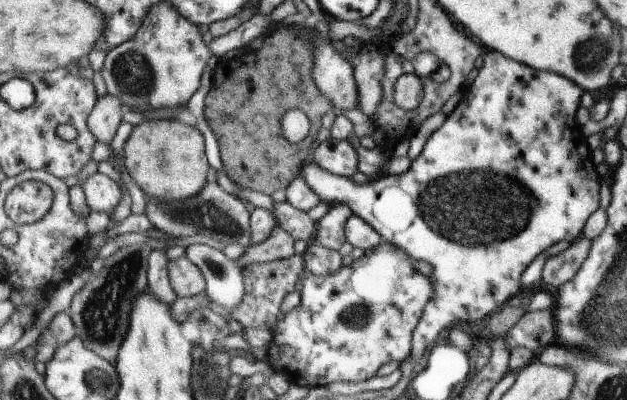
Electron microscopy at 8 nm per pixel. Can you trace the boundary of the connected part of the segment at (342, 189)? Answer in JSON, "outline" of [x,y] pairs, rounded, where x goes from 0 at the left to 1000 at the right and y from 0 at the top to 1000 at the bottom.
{"outline":[[[783,128],[772,143],[772,160],[764,175],[762,188],[748,223],[737,238],[734,260],[710,295],[708,308],[691,330],[670,390],[657,403],[654,420],[638,438],[609,438],[603,448],[589,450],[582,460],[573,463],[558,445],[531,438],[522,433],[515,423],[509,423],[509,413],[490,405],[483,415],[478,438],[486,443],[486,453],[493,458],[493,468],[512,493],[514,505],[525,513],[552,510],[563,523],[568,538],[576,548],[582,548],[612,603],[620,603],[624,613],[643,623],[656,643],[667,653],[678,653],[691,678],[687,680],[687,703],[694,718],[694,738],[686,758],[681,758],[679,778],[675,778],[675,795],[668,808],[665,825],[660,830],[660,875],[656,883],[656,898],[671,898],[678,893],[684,863],[694,863],[700,833],[722,813],[726,798],[732,803],[767,803],[774,793],[781,793],[786,783],[799,775],[817,743],[834,735],[837,728],[831,715],[831,693],[834,678],[847,663],[852,648],[856,648],[869,623],[877,623],[879,613],[892,608],[892,603],[904,603],[909,610],[931,593],[936,558],[941,555],[943,538],[955,525],[955,473],[959,473],[960,443],[952,433],[952,413],[943,398],[943,373],[936,368],[936,348],[931,318],[920,308],[920,273],[927,268],[927,243],[930,243],[930,223],[923,218],[917,203],[888,188],[888,183],[872,183],[872,178],[853,178],[844,163],[825,158],[821,148],[805,143],[802,133]]]}

